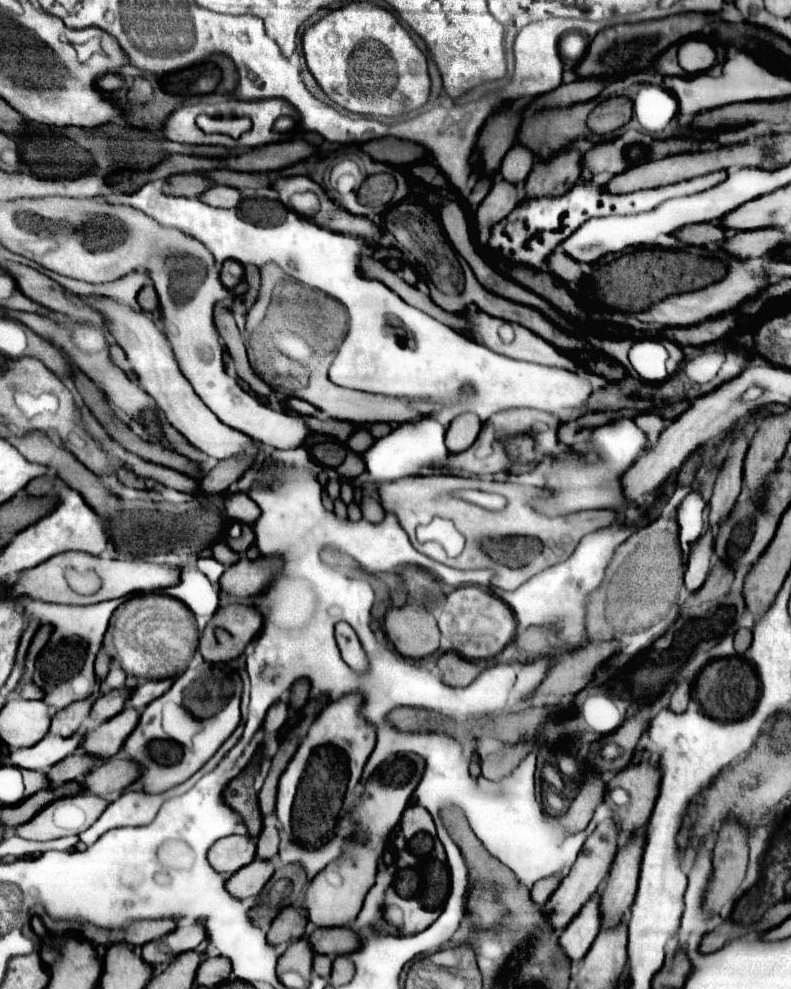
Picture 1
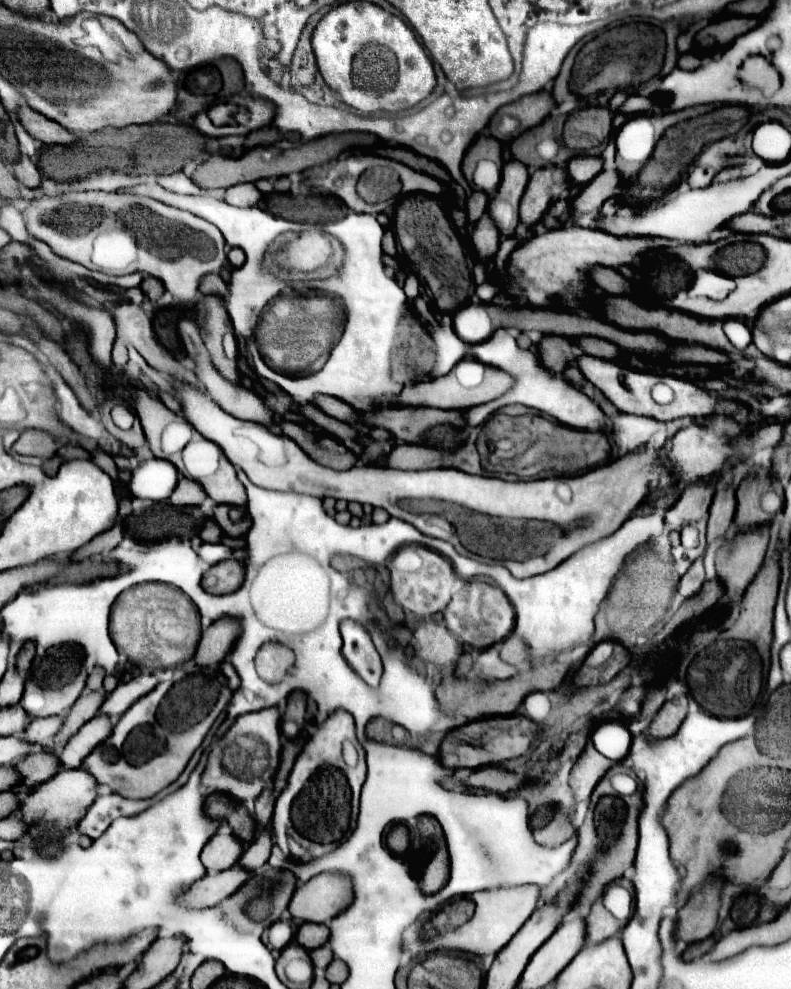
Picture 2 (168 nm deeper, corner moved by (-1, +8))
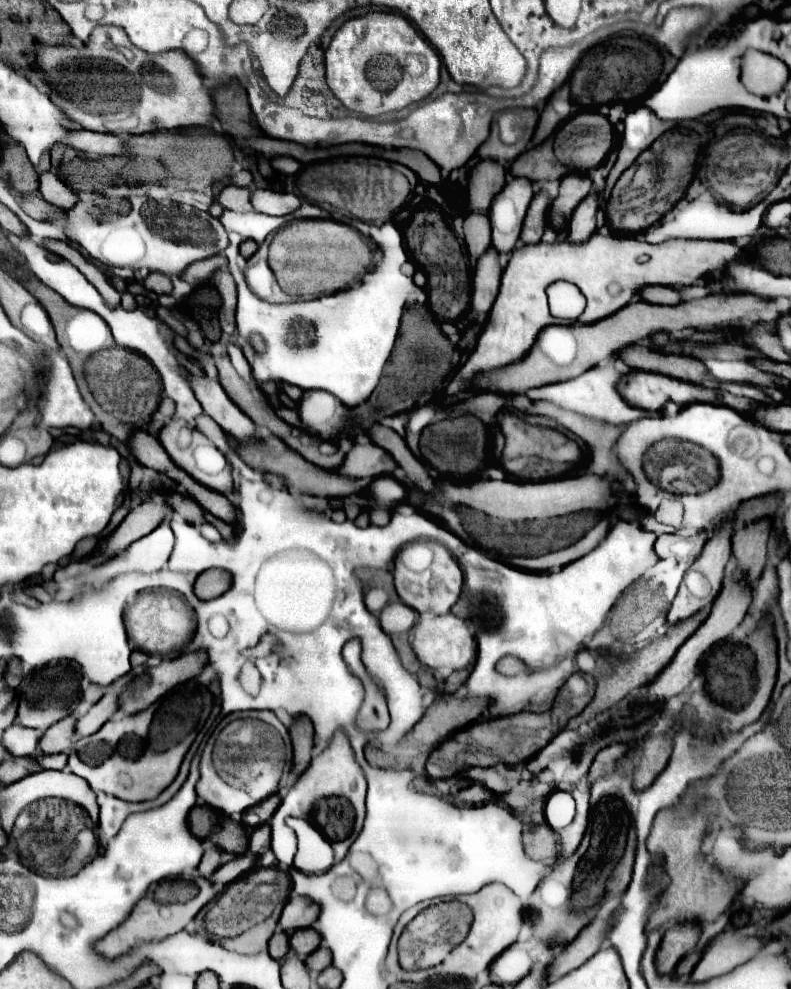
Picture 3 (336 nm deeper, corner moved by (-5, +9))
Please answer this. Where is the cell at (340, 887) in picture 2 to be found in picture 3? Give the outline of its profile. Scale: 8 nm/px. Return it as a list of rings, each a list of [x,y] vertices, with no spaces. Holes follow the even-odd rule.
[[[292,895],[284,905],[280,925],[290,935],[296,929],[312,927],[312,923],[318,919],[318,915],[320,915],[318,903],[314,903],[312,899],[304,897],[304,895]]]

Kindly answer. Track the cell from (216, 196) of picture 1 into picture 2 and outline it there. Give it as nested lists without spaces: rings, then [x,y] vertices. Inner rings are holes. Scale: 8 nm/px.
[[[236,184],[232,188],[226,190],[226,198],[228,204],[232,206],[240,206],[240,208],[252,208],[258,206],[262,202],[262,194],[254,184]]]

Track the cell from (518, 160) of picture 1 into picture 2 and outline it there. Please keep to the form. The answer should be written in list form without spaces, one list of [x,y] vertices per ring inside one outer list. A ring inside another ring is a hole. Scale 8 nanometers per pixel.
[[[510,160],[502,168],[502,182],[498,194],[488,204],[488,214],[492,216],[496,228],[502,236],[514,236],[518,218],[518,204],[528,184],[528,168],[522,162]]]

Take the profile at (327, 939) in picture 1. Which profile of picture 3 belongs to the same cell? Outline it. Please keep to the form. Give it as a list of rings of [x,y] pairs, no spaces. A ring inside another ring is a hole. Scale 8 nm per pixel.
[[[312,927],[298,929],[290,937],[290,945],[294,947],[294,951],[298,953],[300,959],[306,959],[312,951],[316,951],[320,947],[320,935]]]

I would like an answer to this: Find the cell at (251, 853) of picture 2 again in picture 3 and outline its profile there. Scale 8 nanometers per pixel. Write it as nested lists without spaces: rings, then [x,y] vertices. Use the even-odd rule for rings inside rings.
[[[244,853],[244,855],[238,855],[238,857],[226,861],[226,863],[214,873],[214,883],[216,883],[216,887],[222,889],[222,887],[226,887],[228,883],[236,881],[236,879],[242,877],[246,871],[254,869],[256,863],[258,863],[258,857],[252,855],[252,853]]]

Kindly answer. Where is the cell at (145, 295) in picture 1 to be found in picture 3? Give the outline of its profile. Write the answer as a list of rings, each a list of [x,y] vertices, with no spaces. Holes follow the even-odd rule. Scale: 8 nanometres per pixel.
[[[150,273],[146,279],[144,279],[144,285],[146,289],[158,293],[158,295],[164,295],[164,293],[170,293],[172,291],[172,281],[168,275],[162,275],[162,273]]]

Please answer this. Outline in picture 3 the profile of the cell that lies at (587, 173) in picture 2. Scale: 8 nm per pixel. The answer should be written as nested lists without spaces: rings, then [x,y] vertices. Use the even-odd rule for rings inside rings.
[[[568,173],[566,177],[562,177],[560,195],[554,199],[554,207],[558,207],[562,213],[570,215],[574,211],[574,207],[588,195],[590,189],[592,189],[592,181],[588,175]]]

